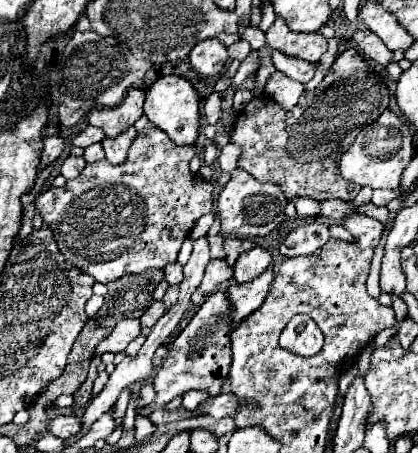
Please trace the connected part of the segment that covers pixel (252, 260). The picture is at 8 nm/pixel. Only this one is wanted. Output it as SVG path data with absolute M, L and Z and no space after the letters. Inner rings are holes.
M251 248L249 252L243 252L233 270L235 270L235 282L237 284L245 284L255 280L257 276L261 276L261 272L265 272L271 264L271 254L265 248Z

